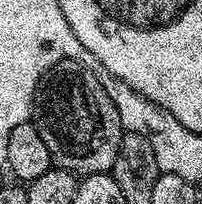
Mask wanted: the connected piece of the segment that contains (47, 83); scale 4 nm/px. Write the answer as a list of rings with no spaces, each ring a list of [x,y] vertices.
[[[65,61],[51,67],[36,86],[36,94],[32,97],[30,108],[31,122],[35,123],[38,133],[42,133],[42,141],[46,141],[46,149],[50,149],[53,164],[61,171],[71,171],[77,177],[111,172],[114,161],[120,152],[120,143],[124,140],[125,129],[120,123],[118,109],[114,101],[110,101],[107,86],[92,71],[79,67],[79,62]]]

